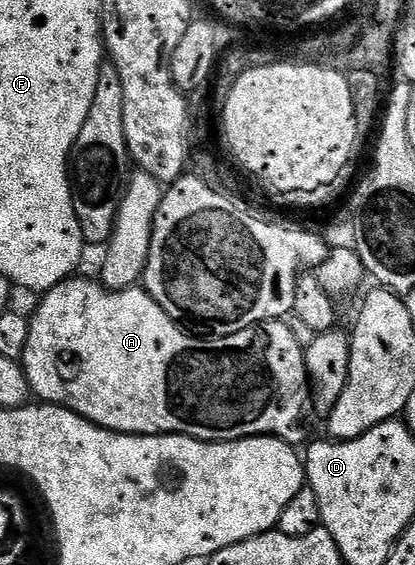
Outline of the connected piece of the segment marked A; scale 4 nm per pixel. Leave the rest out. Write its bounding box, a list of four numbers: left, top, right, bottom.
[21,277,309,445]

